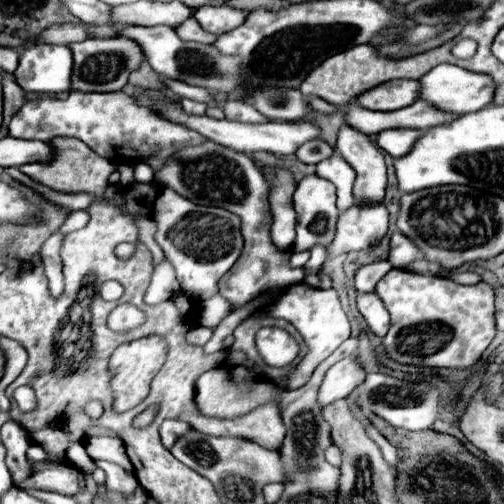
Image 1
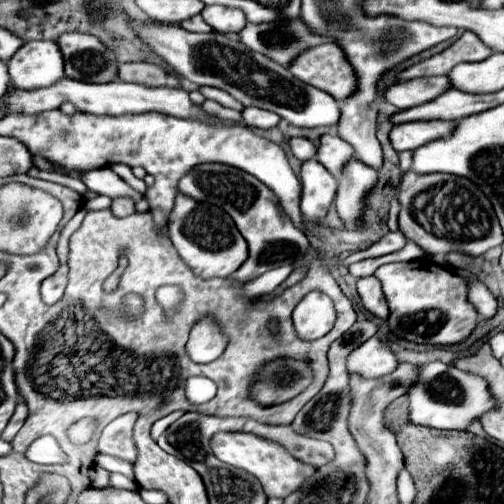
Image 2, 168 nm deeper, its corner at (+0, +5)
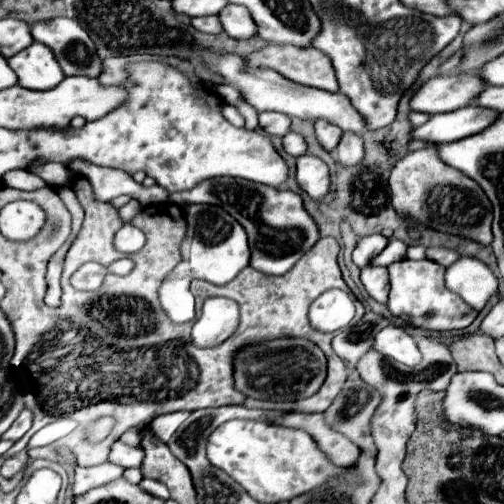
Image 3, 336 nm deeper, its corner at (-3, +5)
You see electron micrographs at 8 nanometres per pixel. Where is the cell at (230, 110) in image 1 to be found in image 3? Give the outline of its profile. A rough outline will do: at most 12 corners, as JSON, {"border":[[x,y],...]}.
{"border":[[260,113],[260,129],[282,137],[290,131],[284,113]]}

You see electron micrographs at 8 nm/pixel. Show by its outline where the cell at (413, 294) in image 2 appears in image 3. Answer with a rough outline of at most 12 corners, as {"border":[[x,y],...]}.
{"border":[[388,265],[394,317],[460,331],[476,311],[444,287],[444,267]]}

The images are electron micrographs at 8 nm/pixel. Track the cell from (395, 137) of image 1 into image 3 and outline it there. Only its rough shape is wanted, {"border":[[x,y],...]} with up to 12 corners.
{"border":[[472,105],[432,115],[414,131],[430,143],[488,129],[500,113]]}

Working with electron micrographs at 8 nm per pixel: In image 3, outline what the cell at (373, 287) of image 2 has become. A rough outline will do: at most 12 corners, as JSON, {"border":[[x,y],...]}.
{"border":[[366,265],[360,281],[378,303],[388,301],[388,269]]}

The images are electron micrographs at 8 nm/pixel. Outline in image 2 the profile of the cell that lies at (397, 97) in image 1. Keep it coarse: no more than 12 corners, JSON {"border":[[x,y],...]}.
{"border":[[447,77],[389,85],[383,97],[397,109],[427,103],[449,89]]}

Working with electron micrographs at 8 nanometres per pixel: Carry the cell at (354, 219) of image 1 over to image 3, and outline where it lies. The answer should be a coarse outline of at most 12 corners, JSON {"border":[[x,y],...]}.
{"border":[[342,133],[334,157],[344,167],[354,167],[364,157],[362,137]]}

